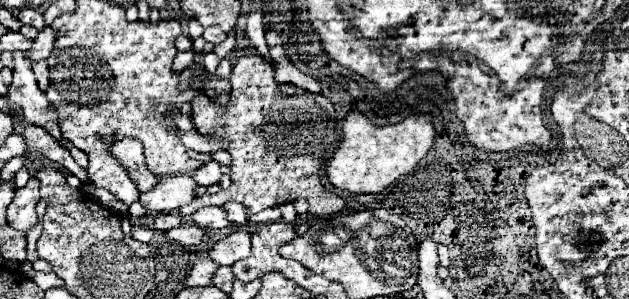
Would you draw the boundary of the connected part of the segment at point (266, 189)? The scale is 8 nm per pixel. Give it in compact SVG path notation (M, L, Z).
M248 54L248 56L242 56L242 58L236 60L236 64L234 64L234 68L232 68L232 74L230 74L230 82L232 82L232 94L230 94L230 102L228 102L226 109L221 106L216 106L212 99L207 96L196 96L196 100L192 102L192 122L194 122L194 126L196 126L196 130L198 130L200 134L205 136L219 136L220 138L226 138L226 140L228 140L226 152L230 152L230 158L232 158L232 162L230 162L230 180L232 180L232 184L230 184L230 188L220 190L220 192L216 192L216 194L208 194L208 192L206 192L206 194L202 194L202 196L196 196L192 202L188 202L188 206L180 208L182 216L192 216L200 206L222 206L222 204L226 204L226 202L238 202L238 204L242 204L242 206L246 208L248 216L252 216L252 214L256 214L256 212L260 212L260 210L264 210L264 208L272 208L272 206L280 206L280 204L286 204L286 202L294 202L294 200L298 200L298 198L306 198L306 200L308 200L308 204L310 204L308 212L310 212L310 214L326 216L326 214L336 214L336 212L340 212L340 210L344 208L344 200L338 198L334 192L326 190L326 188L322 186L322 182L320 182L320 168L322 168L322 164L326 164L326 158L332 156L334 148L338 146L336 112L334 112L332 102L330 102L326 96L322 96L322 94L312 94L312 92L306 92L306 90L302 90L302 88L296 88L296 86L292 86L292 84L278 84L278 82L274 80L274 74L272 74L272 64L268 64L262 56L256 56L256 54Z

